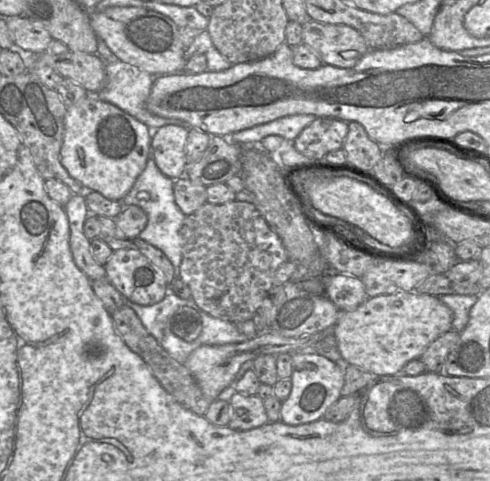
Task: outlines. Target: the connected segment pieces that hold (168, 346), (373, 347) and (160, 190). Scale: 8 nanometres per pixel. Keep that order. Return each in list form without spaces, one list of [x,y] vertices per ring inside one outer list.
[[[172,291],[160,302],[149,306],[135,304],[125,297],[124,301],[135,311],[146,330],[180,364],[184,364],[190,353],[202,345],[225,345],[249,340],[234,323],[210,316],[192,298],[182,299]]]
[[[397,292],[367,298],[351,311],[340,311],[333,327],[344,364],[355,366],[375,376],[402,373],[411,360],[419,359],[427,347],[452,330],[453,312],[436,296]]]
[[[149,156],[144,170],[137,177],[131,190],[121,200],[124,206],[139,206],[147,214],[145,228],[139,233],[139,238],[161,250],[171,261],[174,274],[180,275],[182,261],[180,229],[186,217],[175,203],[174,181],[165,176],[157,167],[152,156]]]

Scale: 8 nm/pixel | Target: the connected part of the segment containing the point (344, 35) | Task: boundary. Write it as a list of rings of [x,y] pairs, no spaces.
[[[310,20],[303,25],[302,44],[308,46],[325,65],[351,68],[369,51],[354,28]]]

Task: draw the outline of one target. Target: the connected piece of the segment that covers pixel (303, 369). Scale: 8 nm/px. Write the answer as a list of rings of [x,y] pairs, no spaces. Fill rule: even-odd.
[[[297,352],[291,354],[292,375],[291,392],[288,398],[281,402],[280,421],[291,426],[307,424],[323,419],[328,408],[334,405],[341,397],[341,390],[344,385],[344,366],[332,362],[331,360],[317,353]]]

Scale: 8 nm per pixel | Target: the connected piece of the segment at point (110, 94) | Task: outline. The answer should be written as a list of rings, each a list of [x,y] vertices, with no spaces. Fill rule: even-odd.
[[[120,60],[117,62],[106,62],[105,71],[105,86],[98,94],[92,95],[97,95],[99,99],[117,106],[152,130],[156,130],[161,126],[171,124],[179,125],[187,129],[191,127],[190,124],[186,121],[177,118],[164,118],[157,116],[147,110],[146,100],[151,92],[155,77],[157,76],[152,76],[149,73]]]

